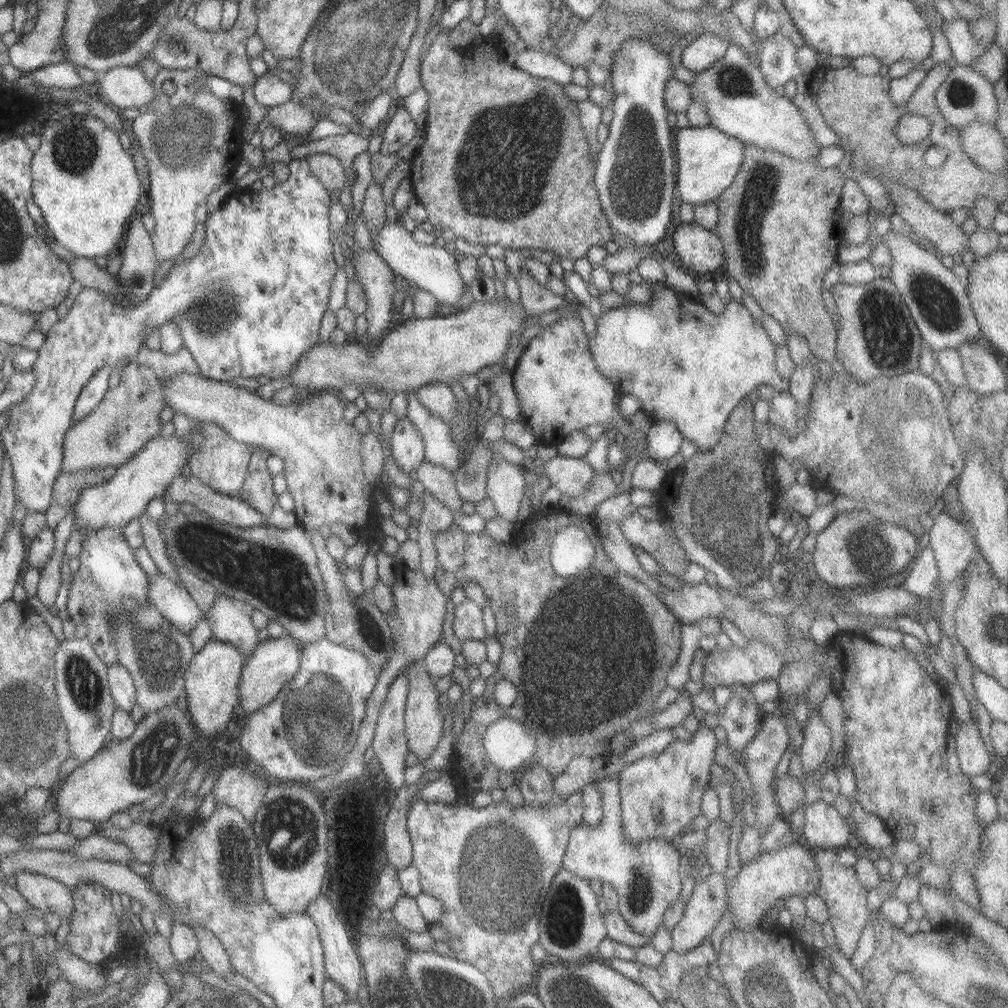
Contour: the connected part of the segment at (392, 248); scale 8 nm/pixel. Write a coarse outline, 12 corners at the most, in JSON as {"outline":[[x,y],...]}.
{"outline":[[399,219],[369,232],[393,274],[456,306],[466,285],[449,247],[422,245]]}

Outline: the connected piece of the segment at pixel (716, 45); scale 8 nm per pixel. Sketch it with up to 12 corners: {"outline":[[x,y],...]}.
{"outline":[[693,35],[680,64],[694,74],[715,65],[729,42]]}

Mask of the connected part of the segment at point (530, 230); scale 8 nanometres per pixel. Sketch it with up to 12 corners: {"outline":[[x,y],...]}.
{"outline":[[441,29],[407,176],[435,228],[612,240],[576,104]]}

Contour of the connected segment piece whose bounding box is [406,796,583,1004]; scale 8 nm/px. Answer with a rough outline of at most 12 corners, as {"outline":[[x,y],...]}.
{"outline":[[578,796],[410,806],[451,957],[500,1004],[537,968]]}

